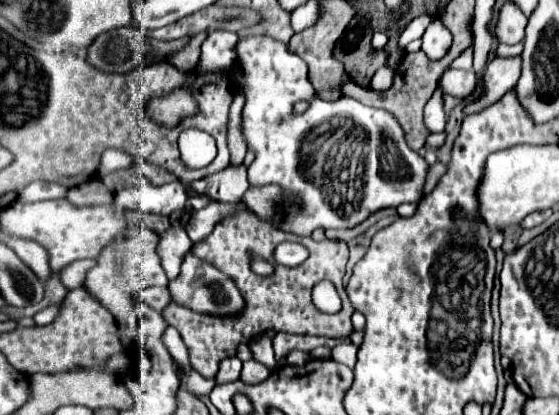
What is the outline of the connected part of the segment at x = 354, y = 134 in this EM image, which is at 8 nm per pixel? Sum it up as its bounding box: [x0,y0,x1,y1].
[235,35,427,235]

